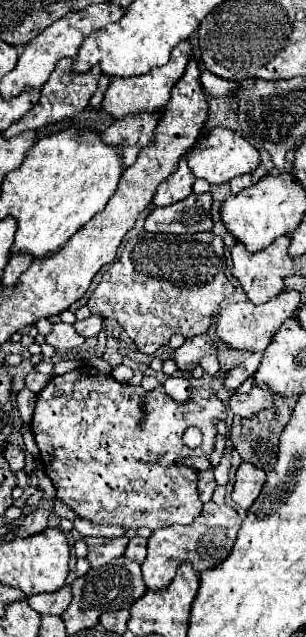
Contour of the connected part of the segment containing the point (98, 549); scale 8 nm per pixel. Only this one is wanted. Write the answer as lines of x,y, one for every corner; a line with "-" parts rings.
86,537
84,539
88,545
88,561
92,567
100,567
110,563
116,557
122,557
128,545
128,537
118,537
118,539
96,539
96,537

